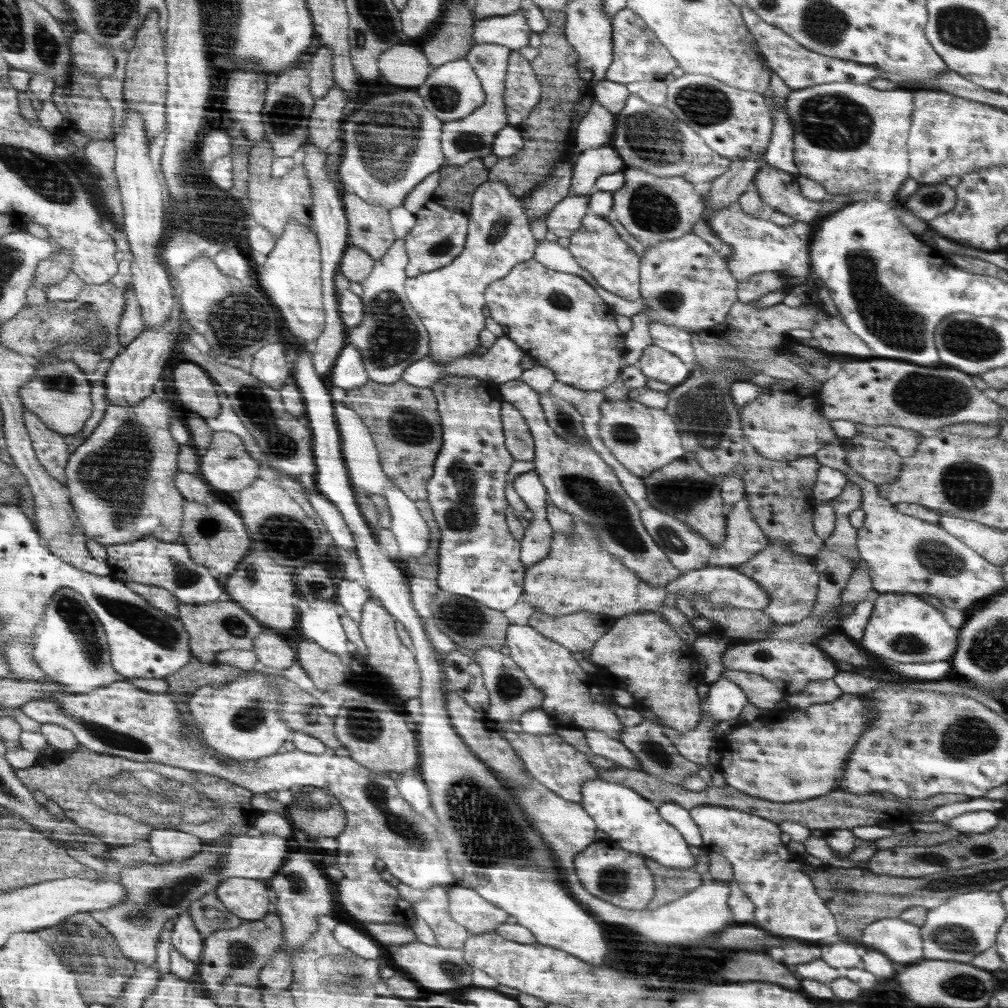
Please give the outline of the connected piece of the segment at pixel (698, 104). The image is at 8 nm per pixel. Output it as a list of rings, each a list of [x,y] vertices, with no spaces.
[[[687,74],[668,78],[665,104],[685,122],[715,153],[740,162],[753,154],[764,154],[768,148],[772,121],[763,94],[735,89],[706,75]]]

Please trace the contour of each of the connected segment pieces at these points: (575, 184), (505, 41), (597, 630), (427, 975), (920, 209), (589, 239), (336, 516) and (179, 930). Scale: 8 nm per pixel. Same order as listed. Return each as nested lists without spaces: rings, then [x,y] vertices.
[[[612,141],[595,149],[582,151],[573,164],[572,194],[590,196],[597,178],[620,171],[621,156],[614,152]]]
[[[520,9],[514,14],[489,16],[483,20],[476,20],[473,29],[474,45],[499,44],[510,50],[526,46],[532,30],[525,14],[526,9]]]
[[[536,608],[529,618],[529,625],[571,651],[582,652],[592,649],[612,628],[614,621],[614,617],[602,613],[582,611],[566,616],[549,616]]]
[[[410,942],[410,944],[402,944],[402,946],[394,946],[392,954],[394,954],[396,964],[406,968],[414,976],[412,980],[420,982],[422,986],[426,986],[430,990],[452,990],[452,988],[472,984],[472,978],[470,978],[472,968],[470,968],[470,964],[464,962],[462,950],[428,946],[428,944],[422,944],[422,942]]]
[[[947,183],[921,185],[917,189],[916,193],[903,202],[903,206],[920,220],[930,222],[933,218],[955,208],[955,188]]]
[[[588,212],[582,219],[580,228],[577,228],[569,238],[569,251],[575,256],[578,264],[586,269],[602,288],[626,300],[638,300],[641,297],[641,258],[620,239],[620,235],[611,223],[602,219],[600,215],[592,215]]]
[[[309,491],[307,498],[309,503],[314,506],[315,514],[324,522],[323,526],[325,526],[326,531],[334,539],[336,548],[341,547],[348,552],[356,552],[352,532],[338,507],[320,492]]]
[[[189,912],[180,914],[175,926],[171,930],[170,944],[178,954],[182,954],[186,960],[199,963],[203,952],[203,938],[199,930],[194,926]]]

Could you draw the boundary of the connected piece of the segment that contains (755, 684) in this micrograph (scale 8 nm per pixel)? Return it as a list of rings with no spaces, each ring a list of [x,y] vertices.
[[[723,669],[721,675],[722,679],[741,686],[750,704],[754,704],[762,710],[776,710],[775,704],[784,698],[779,686],[762,678],[762,676],[758,676],[759,674]]]

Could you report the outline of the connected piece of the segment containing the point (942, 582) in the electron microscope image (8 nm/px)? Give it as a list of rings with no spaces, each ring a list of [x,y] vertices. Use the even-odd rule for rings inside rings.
[[[834,438],[813,455],[820,466],[842,472],[850,483],[861,488],[860,509],[865,512],[865,519],[857,528],[856,545],[861,558],[867,562],[874,590],[880,594],[932,594],[948,608],[968,612],[988,603],[1003,590],[1005,582],[999,566],[950,535],[939,523],[932,524],[898,512],[892,502],[878,494],[877,484],[858,476],[848,466],[842,444],[841,438]]]

